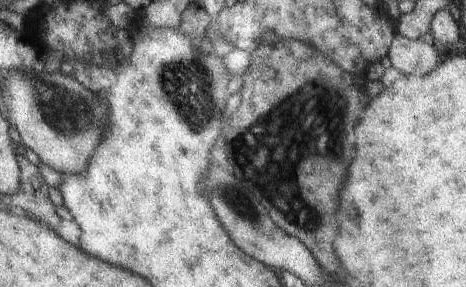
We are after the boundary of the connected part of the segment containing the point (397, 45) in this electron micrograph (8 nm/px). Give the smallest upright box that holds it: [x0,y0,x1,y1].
[387,32,439,76]

